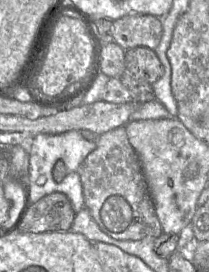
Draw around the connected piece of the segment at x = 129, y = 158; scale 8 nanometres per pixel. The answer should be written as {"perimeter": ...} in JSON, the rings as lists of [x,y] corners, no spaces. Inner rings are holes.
{"perimeter":[[[118,127],[97,137],[96,148],[79,166],[85,207],[108,236],[116,240],[137,241],[159,237],[162,227],[148,191],[140,160],[131,146],[125,127]]]}

